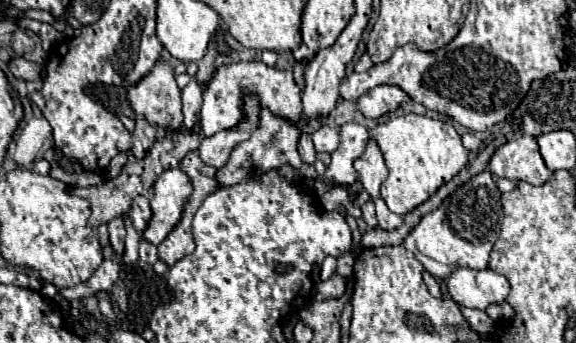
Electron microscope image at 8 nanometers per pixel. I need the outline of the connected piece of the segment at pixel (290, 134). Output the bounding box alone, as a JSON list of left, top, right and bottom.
[216,107,316,187]

